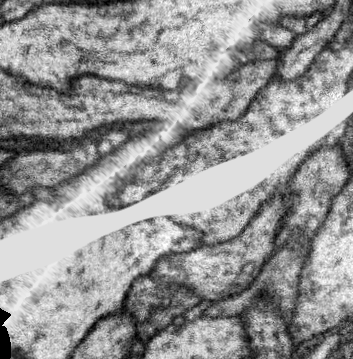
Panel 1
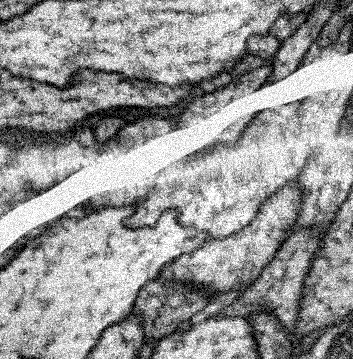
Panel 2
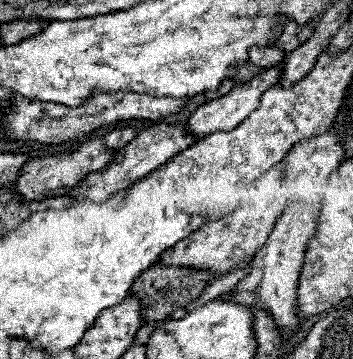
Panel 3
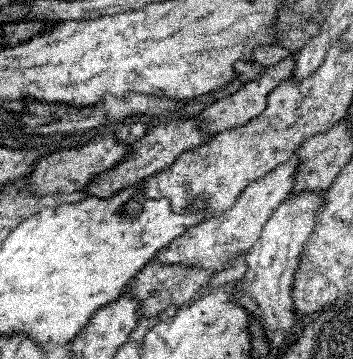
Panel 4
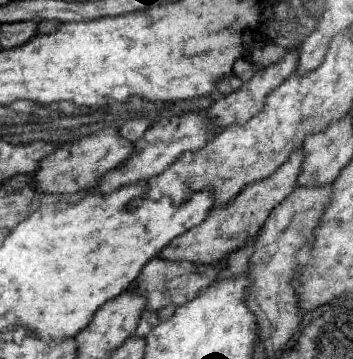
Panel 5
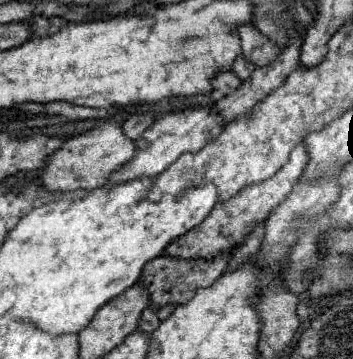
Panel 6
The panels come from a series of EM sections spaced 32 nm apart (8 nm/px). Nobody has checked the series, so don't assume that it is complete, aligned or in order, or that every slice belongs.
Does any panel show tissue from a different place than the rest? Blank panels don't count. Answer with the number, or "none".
none

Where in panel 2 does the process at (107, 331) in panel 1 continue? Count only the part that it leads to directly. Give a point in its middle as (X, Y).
(118, 350)

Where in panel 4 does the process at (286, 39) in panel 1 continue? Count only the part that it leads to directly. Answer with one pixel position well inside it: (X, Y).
(269, 55)

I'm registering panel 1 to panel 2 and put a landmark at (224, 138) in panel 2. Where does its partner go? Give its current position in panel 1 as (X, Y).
(229, 113)

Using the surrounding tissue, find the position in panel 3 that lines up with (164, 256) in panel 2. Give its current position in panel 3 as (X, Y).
(159, 245)

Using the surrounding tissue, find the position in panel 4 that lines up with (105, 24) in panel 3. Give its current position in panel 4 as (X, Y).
(113, 23)

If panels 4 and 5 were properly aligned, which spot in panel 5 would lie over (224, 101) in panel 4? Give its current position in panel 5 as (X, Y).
(224, 101)

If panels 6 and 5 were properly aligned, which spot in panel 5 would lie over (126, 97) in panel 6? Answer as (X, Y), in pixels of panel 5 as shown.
(126, 97)

